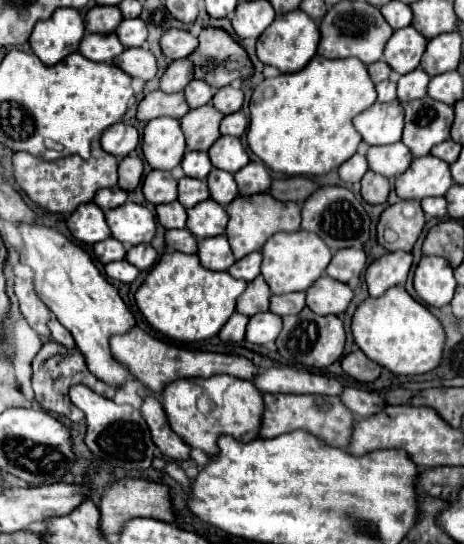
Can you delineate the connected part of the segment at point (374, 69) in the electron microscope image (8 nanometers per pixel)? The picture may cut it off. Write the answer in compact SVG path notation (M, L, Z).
M376 61L376 63L368 65L368 73L370 73L370 79L372 79L374 83L382 83L382 81L390 79L392 69L390 69L390 65L388 65L386 61Z

